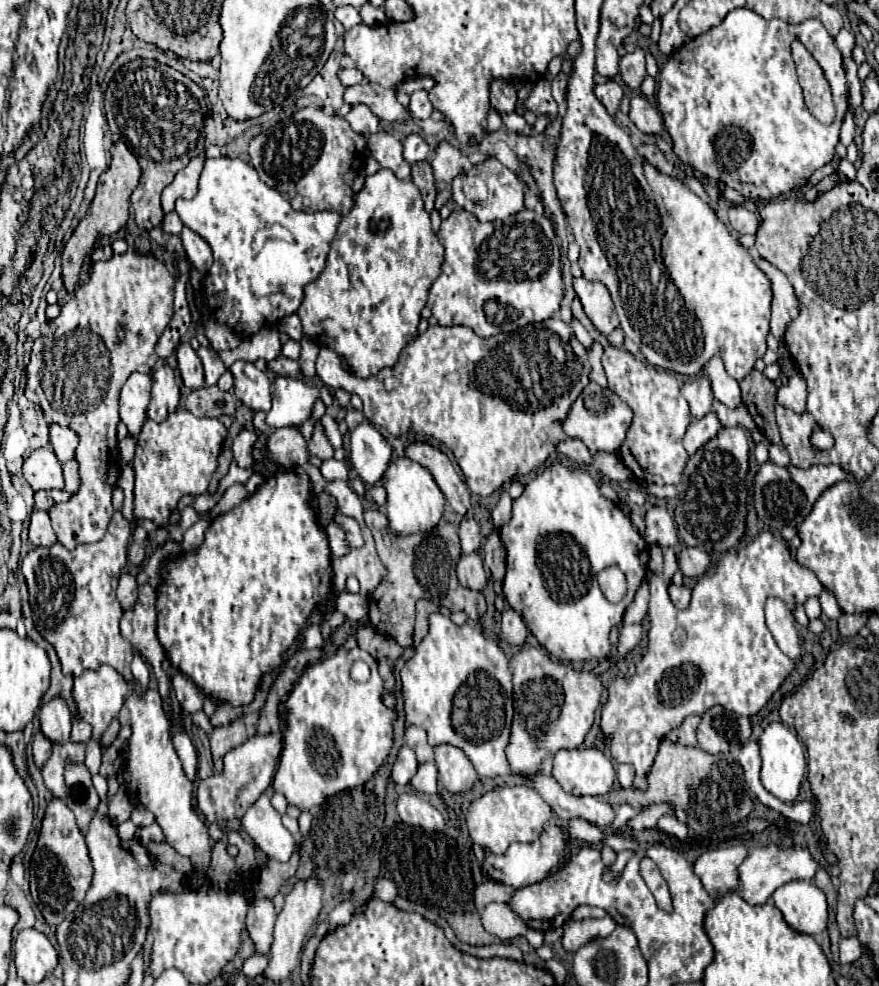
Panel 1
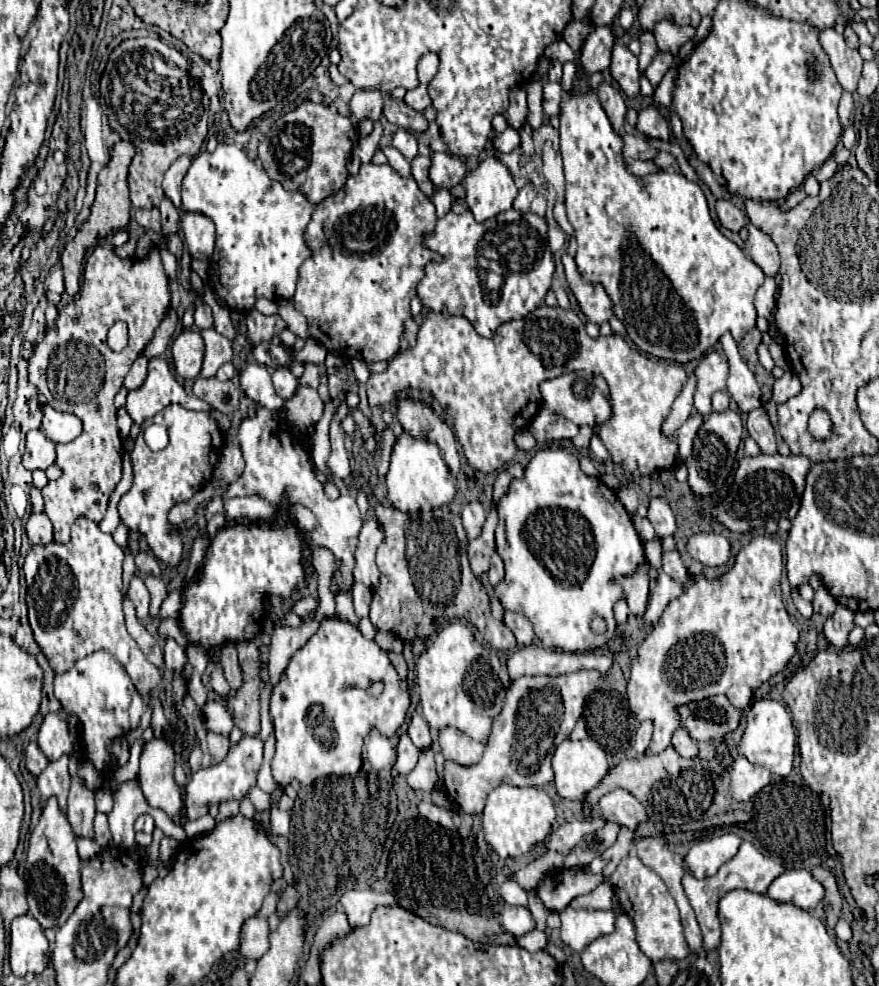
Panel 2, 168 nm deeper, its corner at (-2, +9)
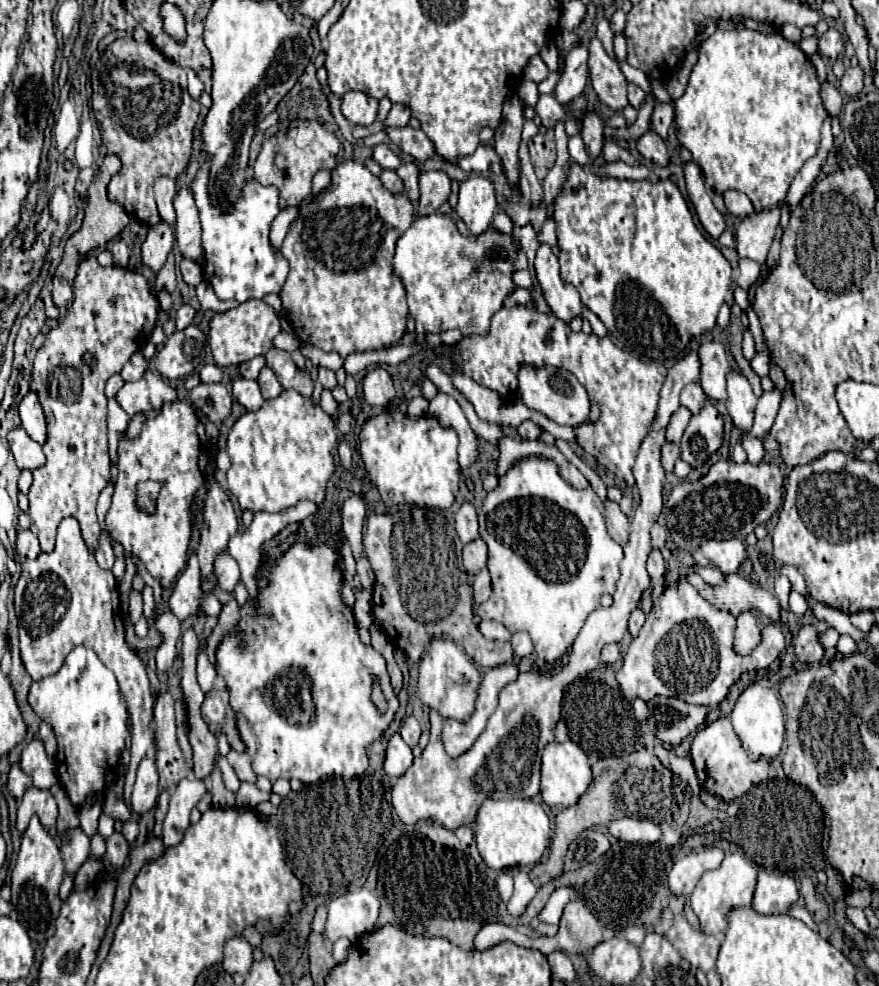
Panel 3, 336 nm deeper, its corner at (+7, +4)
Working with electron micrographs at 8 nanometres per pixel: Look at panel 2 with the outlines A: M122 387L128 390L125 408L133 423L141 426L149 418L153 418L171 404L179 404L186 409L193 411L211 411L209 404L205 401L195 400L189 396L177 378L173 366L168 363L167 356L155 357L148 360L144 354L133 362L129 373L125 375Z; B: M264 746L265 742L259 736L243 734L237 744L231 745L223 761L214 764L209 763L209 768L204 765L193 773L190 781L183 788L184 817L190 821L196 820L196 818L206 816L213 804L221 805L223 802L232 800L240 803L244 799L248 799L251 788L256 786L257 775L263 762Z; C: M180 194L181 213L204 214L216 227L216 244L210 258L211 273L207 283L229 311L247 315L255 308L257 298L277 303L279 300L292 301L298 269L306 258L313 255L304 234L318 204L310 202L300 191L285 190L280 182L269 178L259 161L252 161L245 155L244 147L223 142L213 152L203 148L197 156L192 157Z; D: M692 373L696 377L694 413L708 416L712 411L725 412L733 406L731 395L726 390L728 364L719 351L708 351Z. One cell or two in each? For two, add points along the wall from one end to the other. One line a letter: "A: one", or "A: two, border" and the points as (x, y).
A: two, border (148, 360), (146, 378), (138, 388), (128, 392)
B: one
C: one
D: two, border (725, 390), (717, 390), (711, 396), (712, 410)

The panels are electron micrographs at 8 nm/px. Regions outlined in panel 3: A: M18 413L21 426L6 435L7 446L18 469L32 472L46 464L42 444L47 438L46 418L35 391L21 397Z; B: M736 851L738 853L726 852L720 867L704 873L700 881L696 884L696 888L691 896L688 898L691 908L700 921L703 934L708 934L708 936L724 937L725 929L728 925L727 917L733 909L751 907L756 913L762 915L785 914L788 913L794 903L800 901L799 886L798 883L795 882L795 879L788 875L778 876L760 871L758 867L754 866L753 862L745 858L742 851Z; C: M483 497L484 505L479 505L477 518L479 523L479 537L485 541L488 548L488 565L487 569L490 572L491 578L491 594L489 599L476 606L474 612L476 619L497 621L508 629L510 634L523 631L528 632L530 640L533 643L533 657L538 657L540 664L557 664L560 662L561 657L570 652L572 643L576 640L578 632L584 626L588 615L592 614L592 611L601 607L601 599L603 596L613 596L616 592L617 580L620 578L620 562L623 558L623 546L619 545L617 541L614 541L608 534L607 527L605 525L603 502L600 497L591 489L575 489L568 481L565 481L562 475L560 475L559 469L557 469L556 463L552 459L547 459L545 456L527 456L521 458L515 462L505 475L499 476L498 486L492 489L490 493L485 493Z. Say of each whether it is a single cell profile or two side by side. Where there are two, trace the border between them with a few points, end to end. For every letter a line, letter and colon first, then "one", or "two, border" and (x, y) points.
A: two, border (22, 426), (29, 436), (41, 444)
B: two, border (758, 869), (750, 903), (751, 906)
C: one

